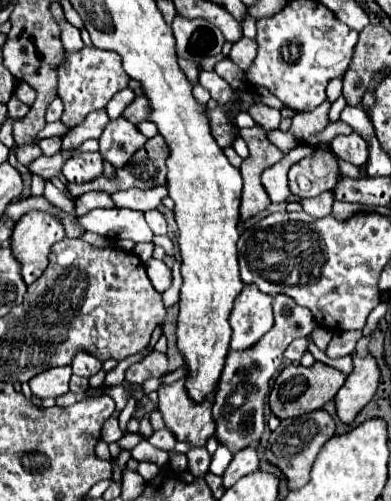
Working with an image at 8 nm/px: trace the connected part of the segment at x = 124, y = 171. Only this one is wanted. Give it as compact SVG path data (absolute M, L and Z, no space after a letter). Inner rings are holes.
M154 136L150 138L140 150L134 152L134 156L122 166L116 168L116 178L110 180L104 174L100 174L96 180L90 180L86 184L66 184L66 190L72 198L78 198L86 192L106 192L114 194L118 190L126 190L130 186L134 188L154 188L166 184L166 144L162 138Z

